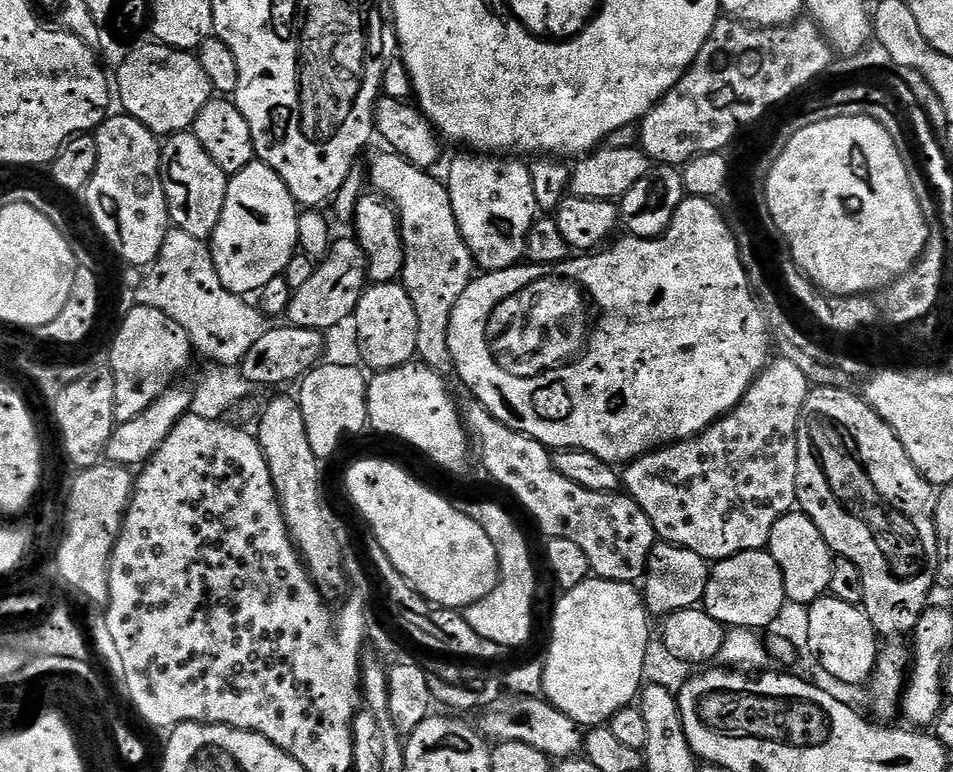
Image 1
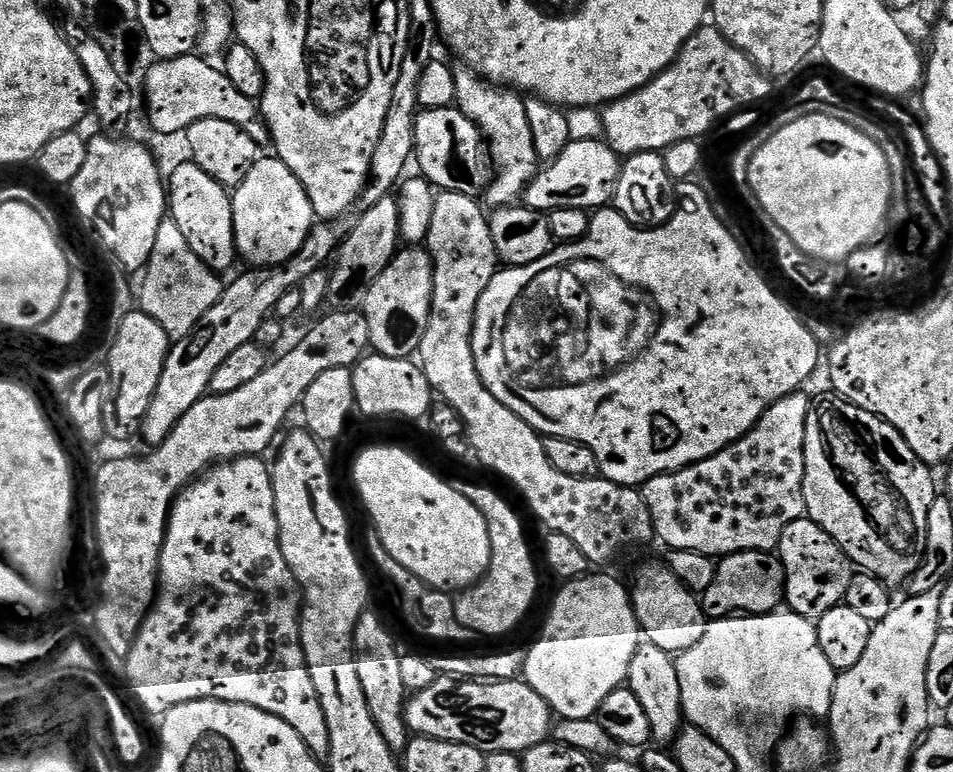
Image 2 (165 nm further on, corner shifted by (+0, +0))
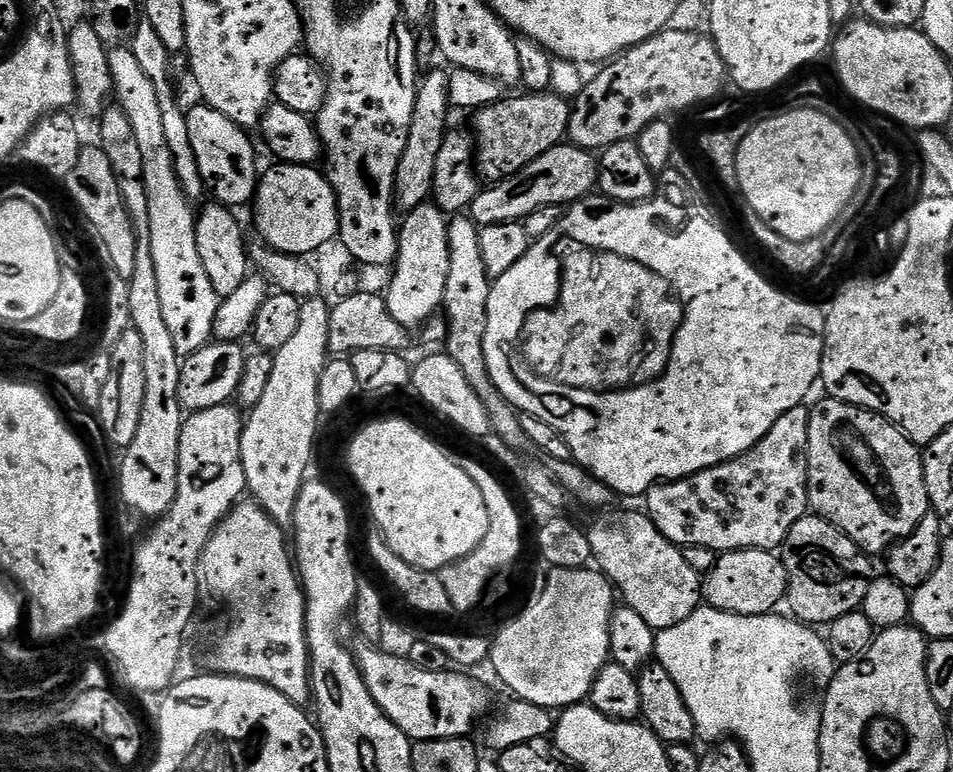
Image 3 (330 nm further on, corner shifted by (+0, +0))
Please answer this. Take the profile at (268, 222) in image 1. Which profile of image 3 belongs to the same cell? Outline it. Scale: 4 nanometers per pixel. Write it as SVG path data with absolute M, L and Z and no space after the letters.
M306 164L275 165L268 173L259 177L254 197L254 209L256 208L256 228L260 231L263 240L269 247L277 252L285 252L287 256L307 257L309 252L318 249L324 242L337 239L340 230L340 210L336 205L336 195L332 189L327 175L319 172L319 167Z

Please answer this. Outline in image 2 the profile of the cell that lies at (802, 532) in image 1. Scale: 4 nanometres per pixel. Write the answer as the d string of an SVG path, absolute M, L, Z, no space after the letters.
M807 518L790 522L790 526L782 530L778 559L784 567L784 600L787 607L802 614L802 618L815 622L826 614L826 610L834 610L844 603L854 565L822 526Z

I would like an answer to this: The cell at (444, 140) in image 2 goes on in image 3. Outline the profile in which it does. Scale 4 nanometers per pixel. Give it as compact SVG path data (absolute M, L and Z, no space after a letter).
M553 91L523 94L513 100L503 98L475 113L476 159L479 175L488 182L499 182L521 172L530 162L555 148L568 135L572 104Z

